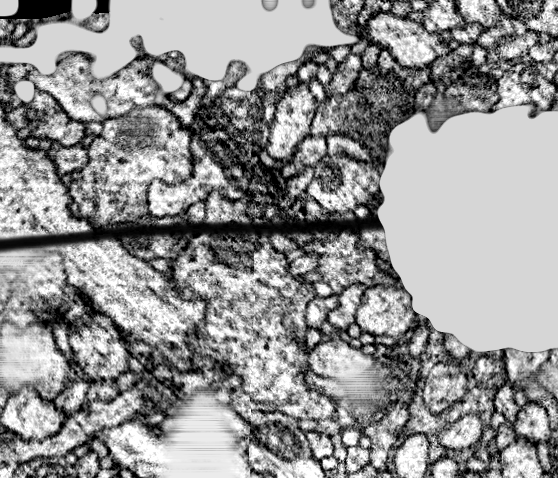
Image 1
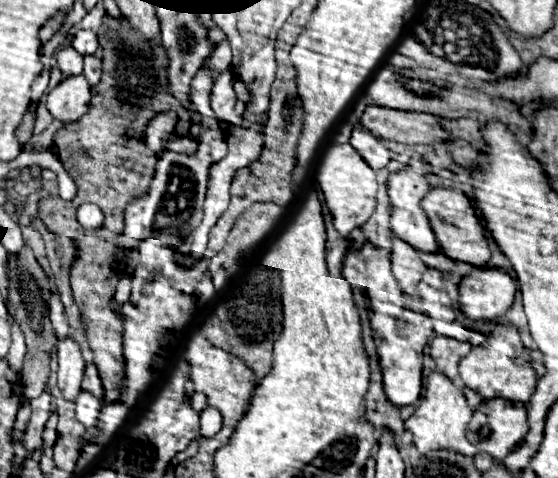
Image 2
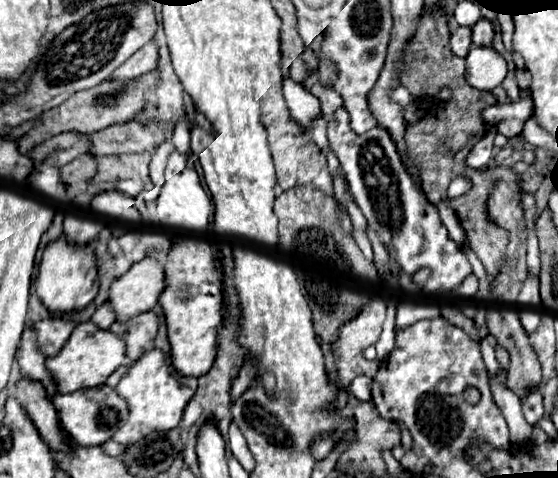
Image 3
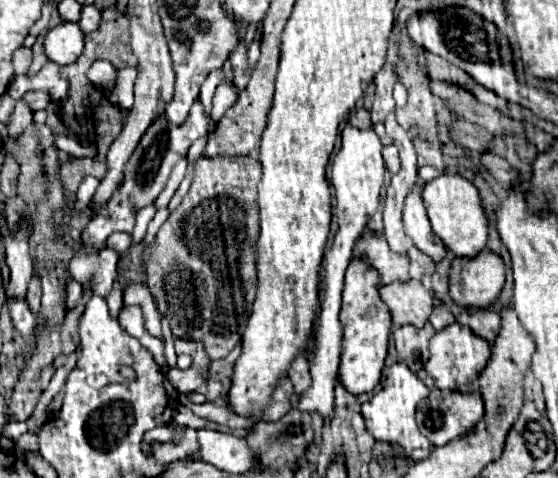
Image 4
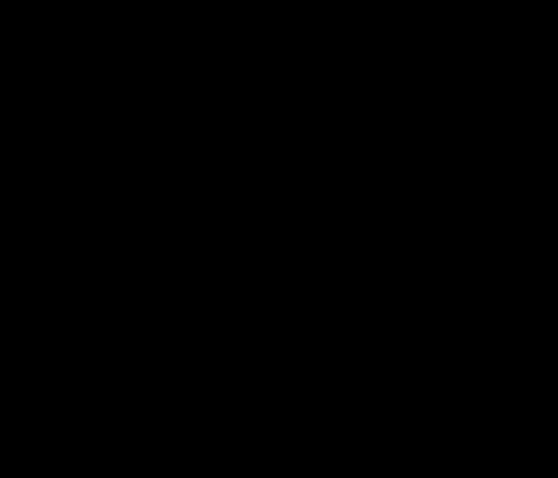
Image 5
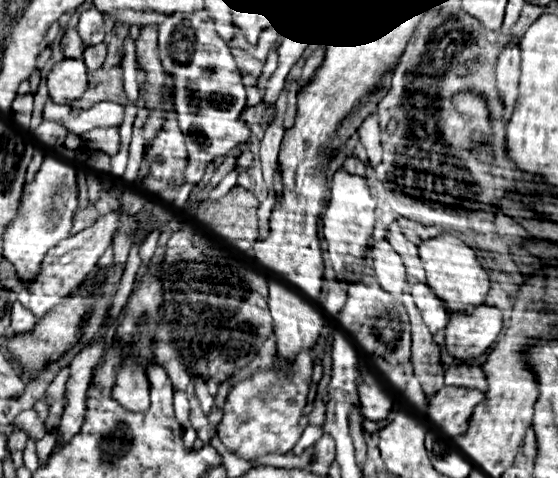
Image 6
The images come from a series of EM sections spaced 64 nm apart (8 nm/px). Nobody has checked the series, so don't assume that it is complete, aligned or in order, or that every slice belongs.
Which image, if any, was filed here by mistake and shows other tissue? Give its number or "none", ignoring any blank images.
1

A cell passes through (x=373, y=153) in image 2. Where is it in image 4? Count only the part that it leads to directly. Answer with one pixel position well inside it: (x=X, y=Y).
(x=390, y=152)

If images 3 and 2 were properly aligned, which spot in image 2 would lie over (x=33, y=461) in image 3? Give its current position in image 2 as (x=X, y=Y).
(x=553, y=465)

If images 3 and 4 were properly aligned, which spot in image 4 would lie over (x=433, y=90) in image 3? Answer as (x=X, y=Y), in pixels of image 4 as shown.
(x=111, y=67)

